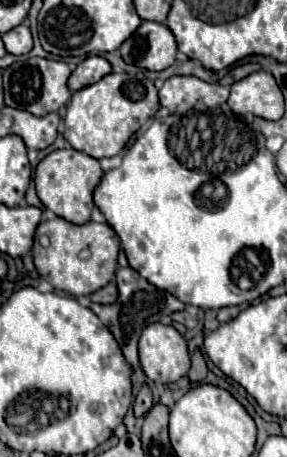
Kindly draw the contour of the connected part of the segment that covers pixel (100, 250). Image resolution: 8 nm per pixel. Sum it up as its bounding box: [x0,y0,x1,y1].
[35,218,119,296]

